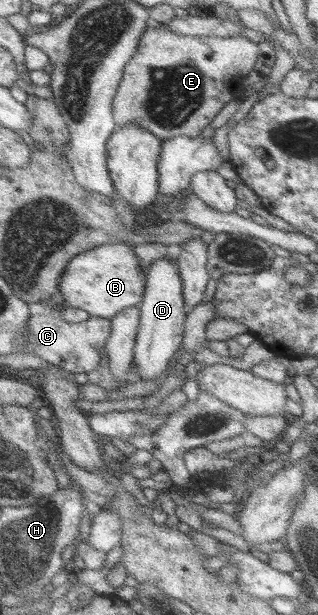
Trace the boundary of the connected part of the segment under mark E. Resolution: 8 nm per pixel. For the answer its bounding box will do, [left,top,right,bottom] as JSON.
[111,25,258,142]

